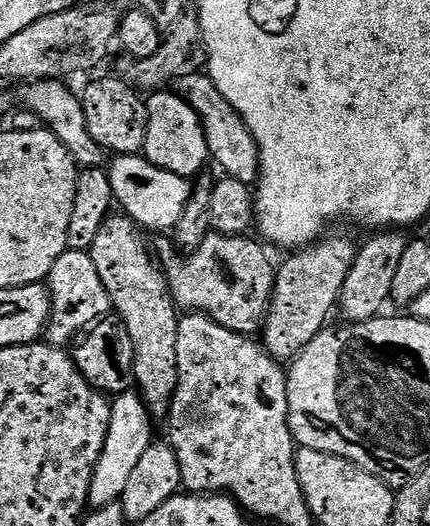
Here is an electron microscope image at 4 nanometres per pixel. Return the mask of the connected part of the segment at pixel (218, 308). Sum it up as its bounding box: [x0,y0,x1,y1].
[158,231,277,334]

